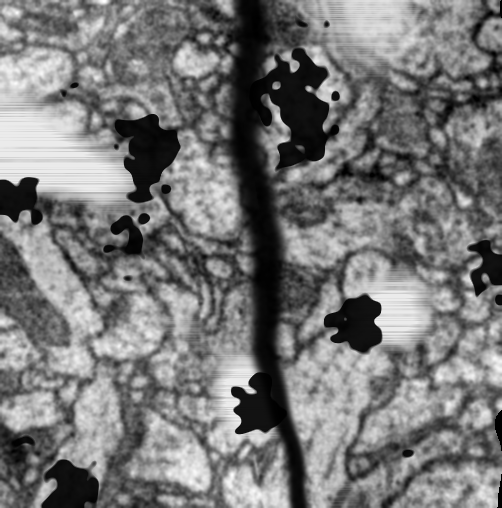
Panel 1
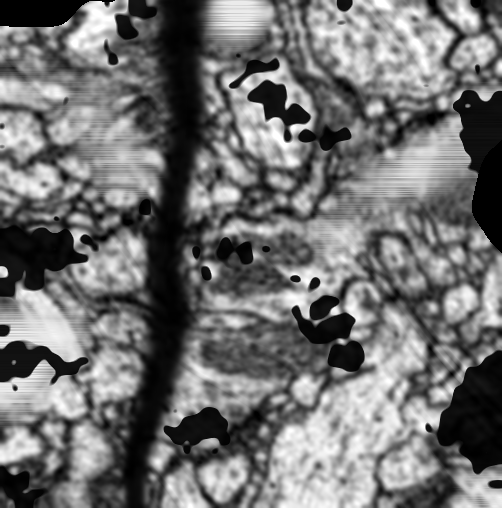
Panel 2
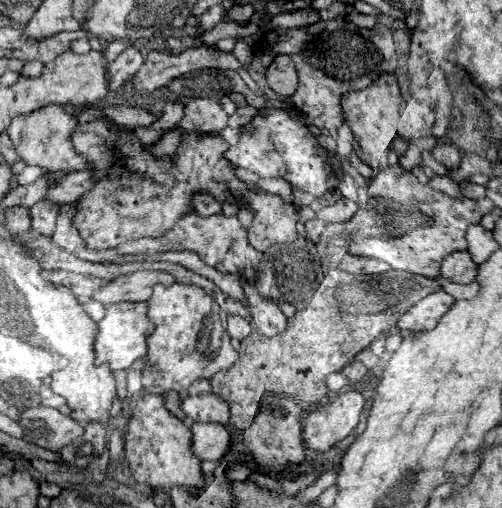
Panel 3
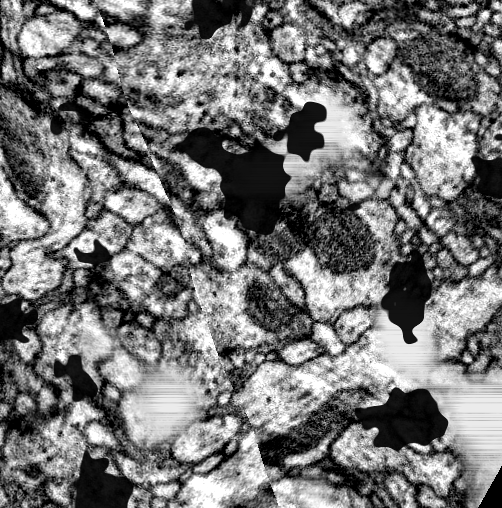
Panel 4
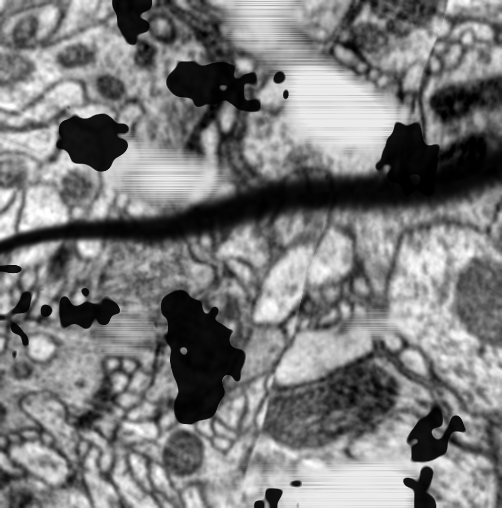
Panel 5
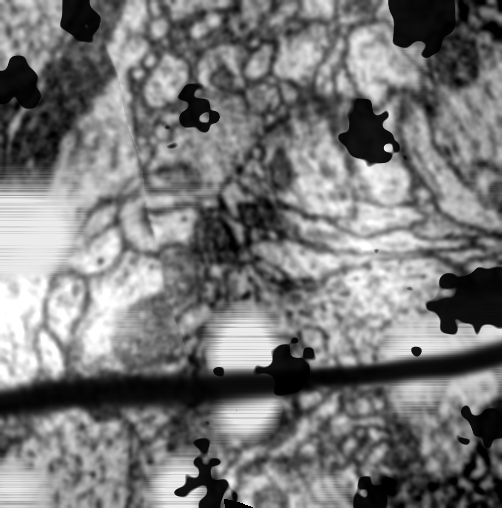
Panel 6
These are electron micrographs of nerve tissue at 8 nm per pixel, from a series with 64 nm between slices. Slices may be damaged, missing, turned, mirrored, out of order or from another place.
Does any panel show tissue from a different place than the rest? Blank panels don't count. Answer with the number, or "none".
5

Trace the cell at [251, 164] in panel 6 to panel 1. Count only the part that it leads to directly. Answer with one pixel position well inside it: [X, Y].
[217, 267]

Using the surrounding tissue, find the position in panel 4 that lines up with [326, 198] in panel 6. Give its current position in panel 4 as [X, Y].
[148, 240]

